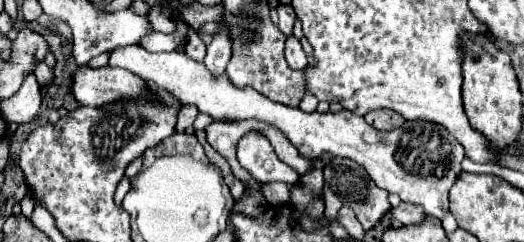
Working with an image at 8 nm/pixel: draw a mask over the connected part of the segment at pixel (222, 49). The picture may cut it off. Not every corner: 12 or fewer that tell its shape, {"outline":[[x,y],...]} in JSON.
{"outline":[[226,30],[208,46],[204,66],[212,76],[222,76],[232,52]]}

